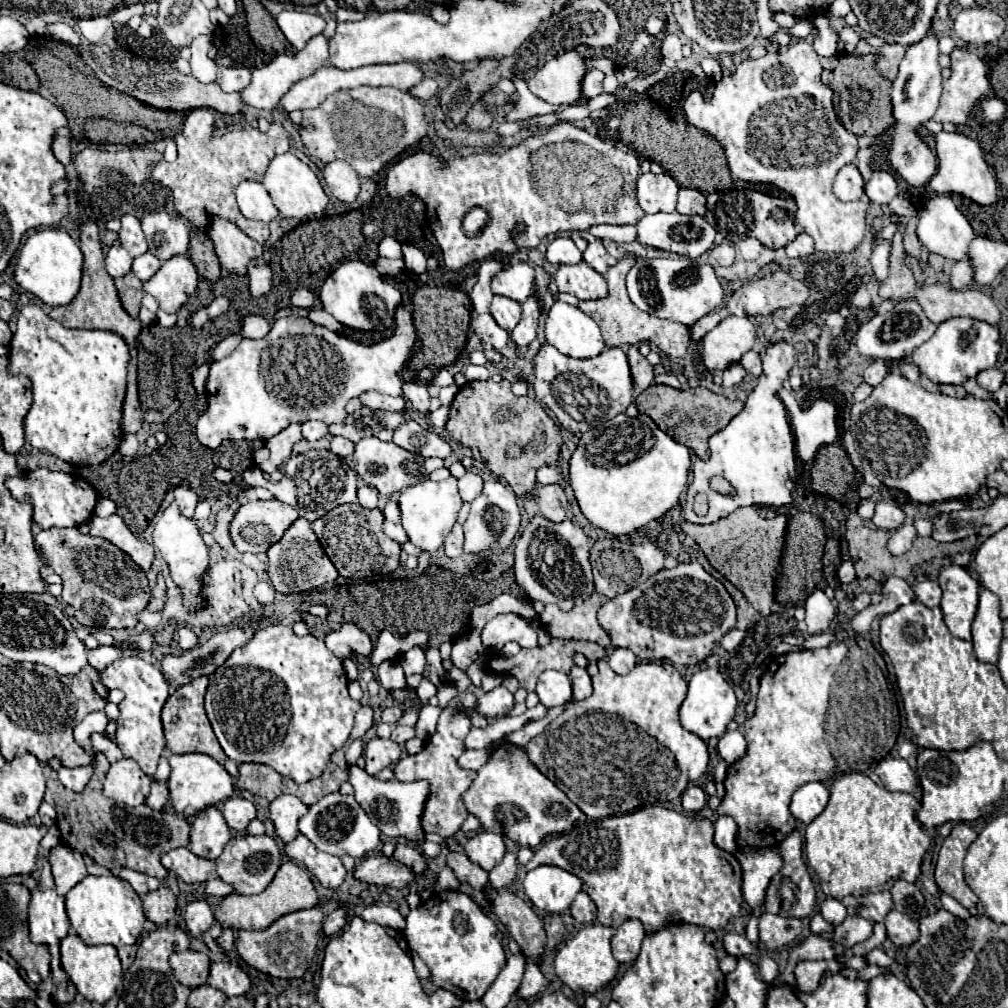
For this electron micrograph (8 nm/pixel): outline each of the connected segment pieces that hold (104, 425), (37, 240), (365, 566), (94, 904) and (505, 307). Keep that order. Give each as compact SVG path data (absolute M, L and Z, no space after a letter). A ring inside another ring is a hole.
M27 303L17 317L17 331L9 343L9 375L27 375L33 381L33 405L25 415L25 441L39 451L49 451L77 467L99 465L111 457L123 439L121 405L125 397L125 377L129 347L111 331L67 329L51 319L39 305Z
M61 227L55 229L41 229L33 233L21 253L15 267L15 281L29 293L37 295L49 307L69 305L81 287L81 273L83 273L83 253L77 241Z
M339 505L311 523L311 529L319 537L321 547L329 555L331 563L345 579L371 579L385 577L399 567L399 543L393 543L383 531L383 513L379 509L363 509L361 505Z
M87 875L79 881L65 898L66 913L69 915L73 931L87 943L87 945L135 945L143 933L143 925L147 921L143 903L133 887L115 877L115 875Z
M495 295L493 303L491 303L491 315L501 329L511 331L521 319L521 305L513 299L505 299L501 295Z

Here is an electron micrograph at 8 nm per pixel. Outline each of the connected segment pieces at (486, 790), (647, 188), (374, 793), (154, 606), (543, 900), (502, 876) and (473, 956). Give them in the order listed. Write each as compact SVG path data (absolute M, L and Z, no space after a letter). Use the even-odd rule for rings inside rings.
M501 745L499 749L495 749L493 755L489 757L489 763L485 763L485 767L477 771L477 779L471 783L471 787L465 793L465 805L469 813L473 813L481 821L485 831L507 835L521 847L531 847L531 849L539 847L539 843L553 833L571 831L575 821L583 817L581 809L559 787L555 787L555 783L551 783L545 775L541 775L537 767L529 763L529 759L525 759L525 749L509 747L509 745Z
M645 173L637 181L637 201L645 213L673 213L679 185L667 173Z
M357 765L349 767L349 779L347 781L355 789L357 803L365 809L365 813L369 815L373 825L377 825L383 835L395 837L395 839L397 837L405 837L407 841L415 843L425 855L431 855L431 857L437 857L441 853L441 847L437 843L431 843L431 841L425 839L425 831L421 827L425 803L429 799L429 781L423 781L423 779L421 781L411 781L411 783L401 783L397 779L381 781L377 777L367 775Z
M157 575L157 583L155 583L155 589L153 589L153 597L151 597L147 609L149 611L161 611L163 605L165 605L165 599L167 599L167 585L165 585L163 575Z
M539 865L523 879L525 895L537 909L547 913L569 909L571 901L581 891L581 885L583 881L577 875L557 865Z
M505 853L503 861L489 871L489 883L495 887L495 889L501 889L501 887L509 887L513 877L517 873L517 857L515 853Z
M459 891L433 893L429 901L411 909L405 935L409 947L427 963L431 971L429 981L435 987L451 991L461 1001L479 1001L505 967L499 929L469 895Z

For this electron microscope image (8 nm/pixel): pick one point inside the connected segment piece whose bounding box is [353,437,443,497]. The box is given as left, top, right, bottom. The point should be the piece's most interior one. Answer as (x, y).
(388, 468)

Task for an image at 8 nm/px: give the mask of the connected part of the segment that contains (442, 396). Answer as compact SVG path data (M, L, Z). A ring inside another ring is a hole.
M456 384L447 387L442 387L439 391L439 396L438 396L441 404L450 407L459 389L460 388Z

